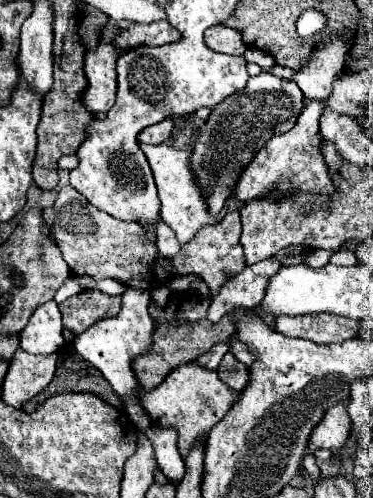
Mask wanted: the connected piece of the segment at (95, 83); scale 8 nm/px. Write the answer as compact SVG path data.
M113 25L103 29L101 43L95 51L85 53L85 75L87 75L87 89L83 91L81 103L91 113L105 113L115 103L117 91L117 73L115 61L123 53L111 45Z

